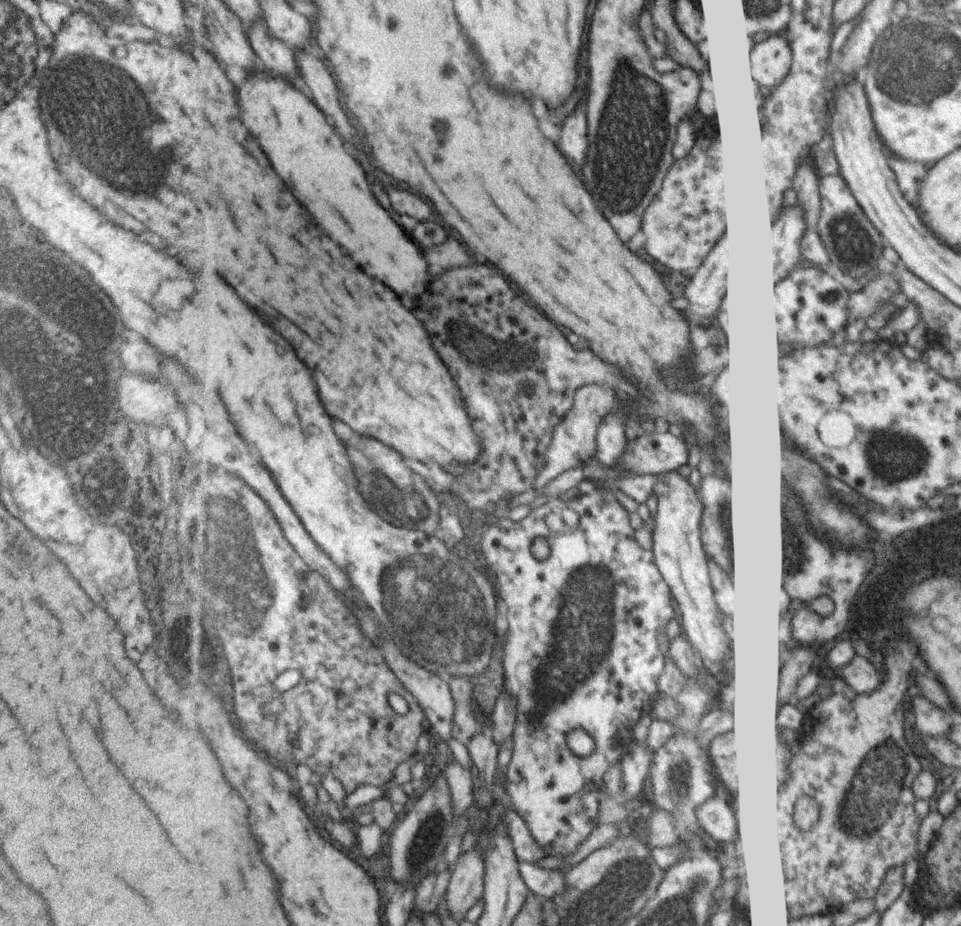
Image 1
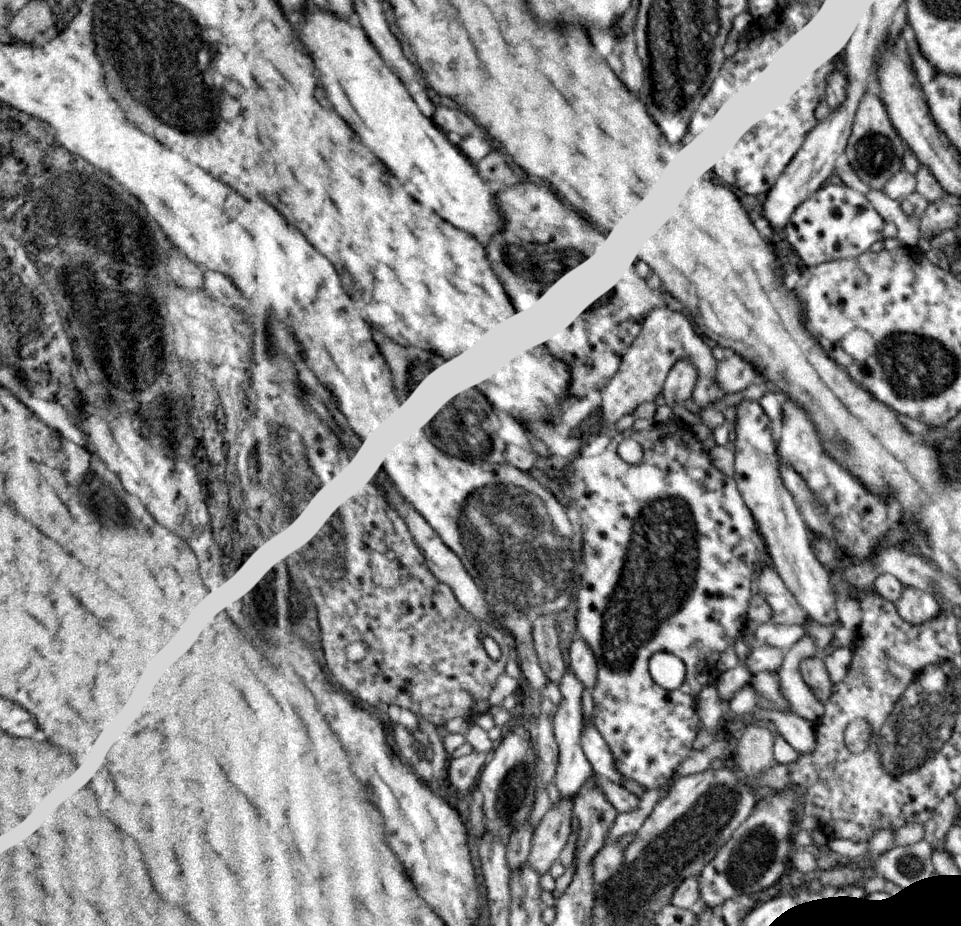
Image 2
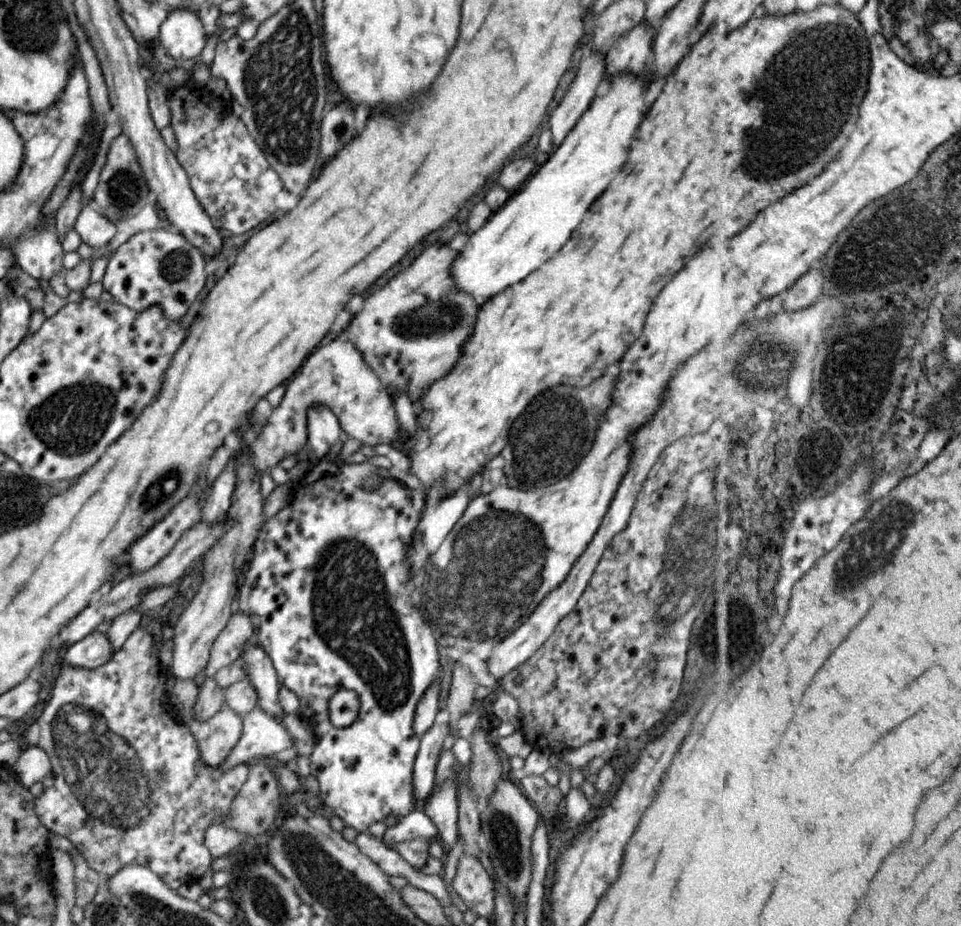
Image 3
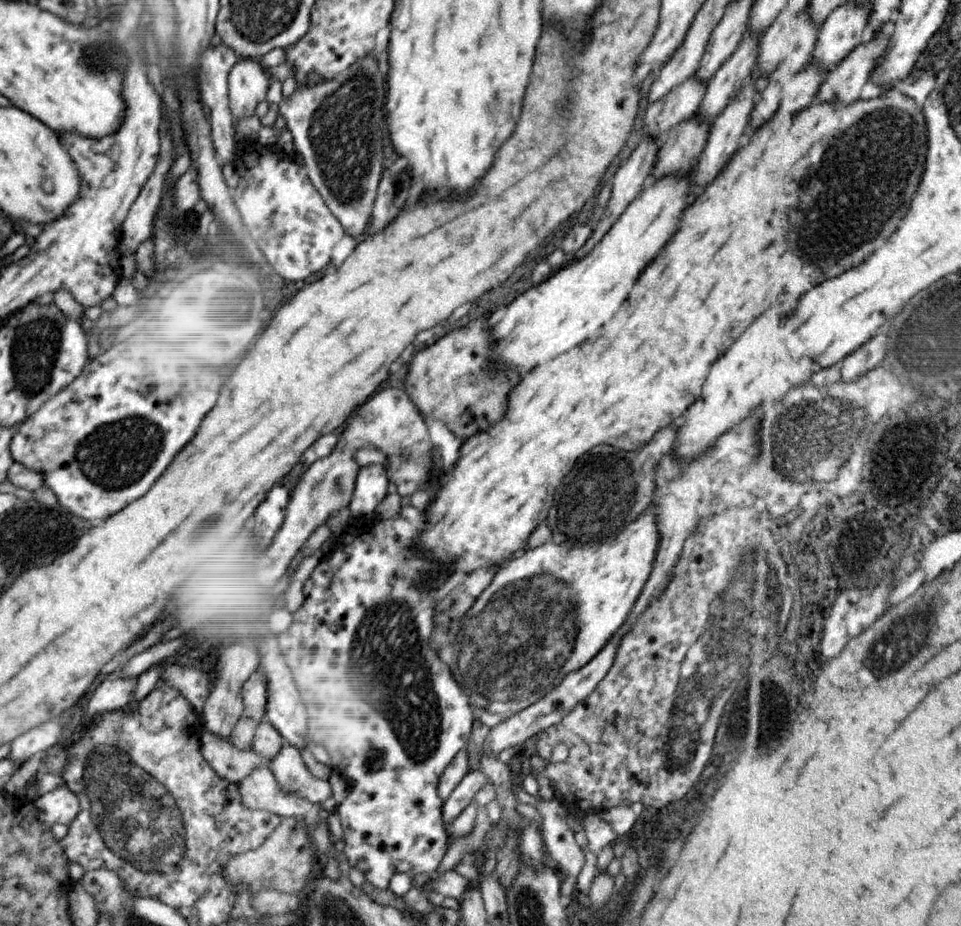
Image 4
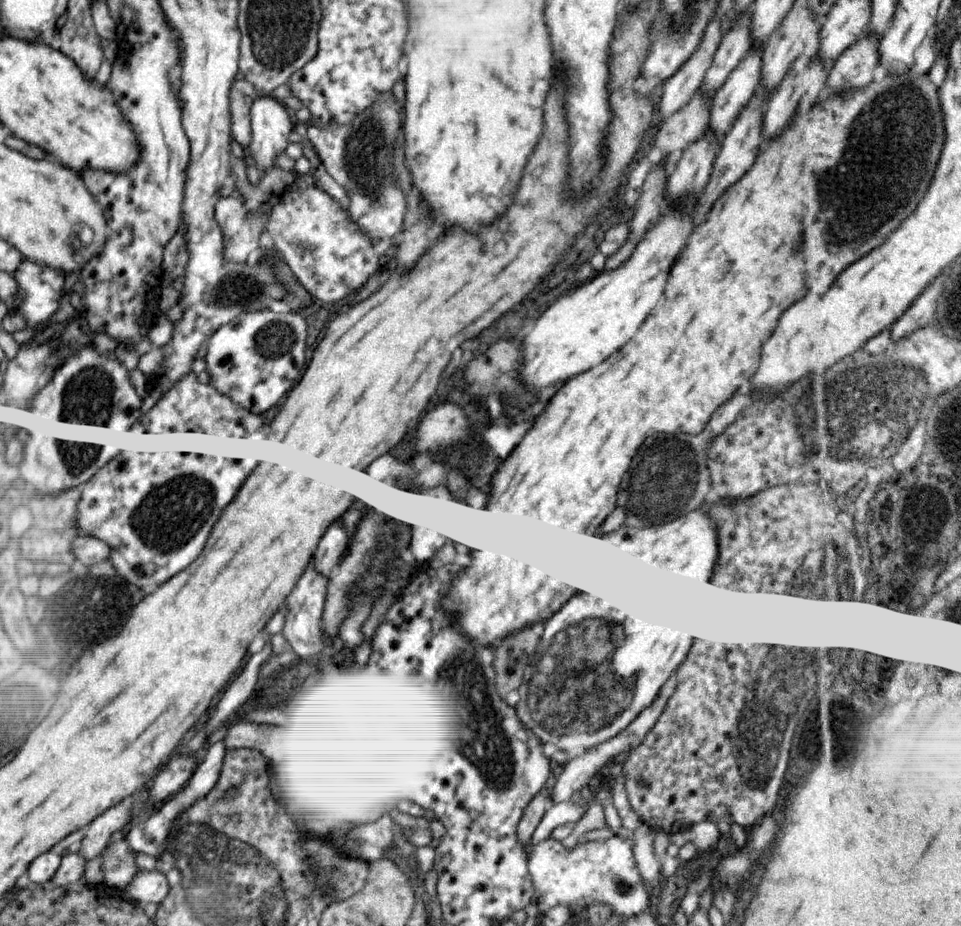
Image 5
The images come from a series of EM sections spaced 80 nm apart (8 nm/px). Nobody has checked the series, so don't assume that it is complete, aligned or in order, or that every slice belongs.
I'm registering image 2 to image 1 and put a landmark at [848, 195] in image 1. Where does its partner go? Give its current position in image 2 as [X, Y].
[883, 118]

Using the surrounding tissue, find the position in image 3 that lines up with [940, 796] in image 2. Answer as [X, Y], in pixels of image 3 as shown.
[73, 844]

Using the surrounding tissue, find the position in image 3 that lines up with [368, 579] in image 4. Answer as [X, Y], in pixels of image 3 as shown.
[330, 528]

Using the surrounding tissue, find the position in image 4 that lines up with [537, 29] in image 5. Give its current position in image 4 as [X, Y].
[526, 20]

